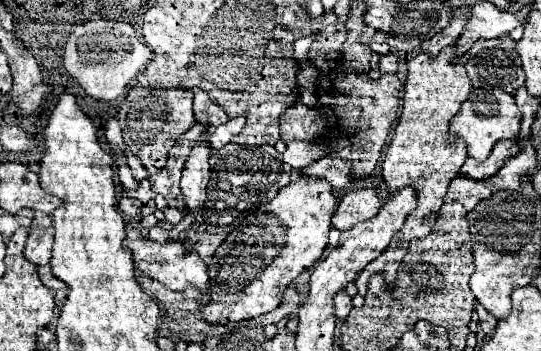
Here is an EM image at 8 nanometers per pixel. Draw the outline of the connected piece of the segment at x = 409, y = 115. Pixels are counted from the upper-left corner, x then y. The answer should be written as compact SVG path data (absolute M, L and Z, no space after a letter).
M455 44L443 48L439 56L435 58L417 54L407 64L409 72L407 72L407 80L403 88L403 108L401 108L401 116L395 126L391 144L383 158L381 176L387 184L389 194L401 188L415 188L417 208L407 216L405 226L391 240L389 252L373 260L355 280L361 296L367 294L369 278L379 272L385 276L385 284L393 288L399 264L403 262L403 256L409 250L409 242L431 234L439 208L443 204L443 196L449 188L449 182L459 174L459 168L467 160L465 144L453 134L449 134L449 124L451 124L451 118L461 110L463 100L469 96L473 88L464 65L469 60L469 55L464 54L457 64L453 64L453 56L455 56Z

